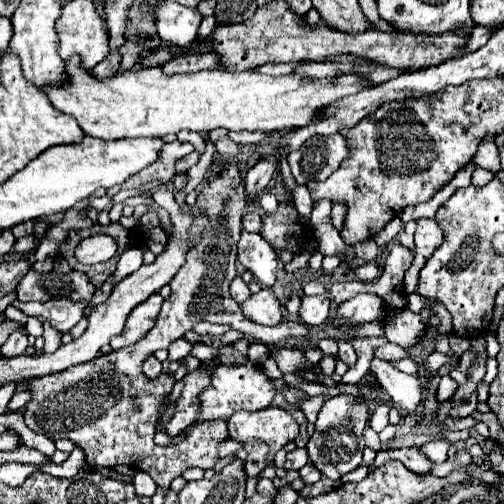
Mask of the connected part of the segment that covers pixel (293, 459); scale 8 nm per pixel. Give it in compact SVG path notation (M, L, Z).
M296 448L294 452L288 452L286 462L284 462L284 470L300 470L302 466L308 464L308 450L306 448Z

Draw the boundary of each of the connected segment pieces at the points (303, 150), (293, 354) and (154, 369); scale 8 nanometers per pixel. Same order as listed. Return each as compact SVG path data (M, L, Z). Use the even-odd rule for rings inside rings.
M312 136L300 146L300 150L288 154L288 164L294 180L298 184L308 184L312 180L326 180L334 170L340 168L346 156L348 148L344 136Z
M278 348L270 354L284 374L292 374L300 364L304 364L304 352L298 348Z
M150 356L150 358L144 362L144 366L142 366L142 372L144 372L144 376L146 376L148 380L158 378L158 376L160 376L160 370L162 370L162 366L160 366L160 362L158 362L154 356Z

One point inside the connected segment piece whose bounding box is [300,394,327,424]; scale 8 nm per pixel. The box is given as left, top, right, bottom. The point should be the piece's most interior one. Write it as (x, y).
(311, 406)

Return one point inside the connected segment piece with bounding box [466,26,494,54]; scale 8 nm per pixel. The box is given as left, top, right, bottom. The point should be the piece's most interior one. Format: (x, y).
(480, 36)

